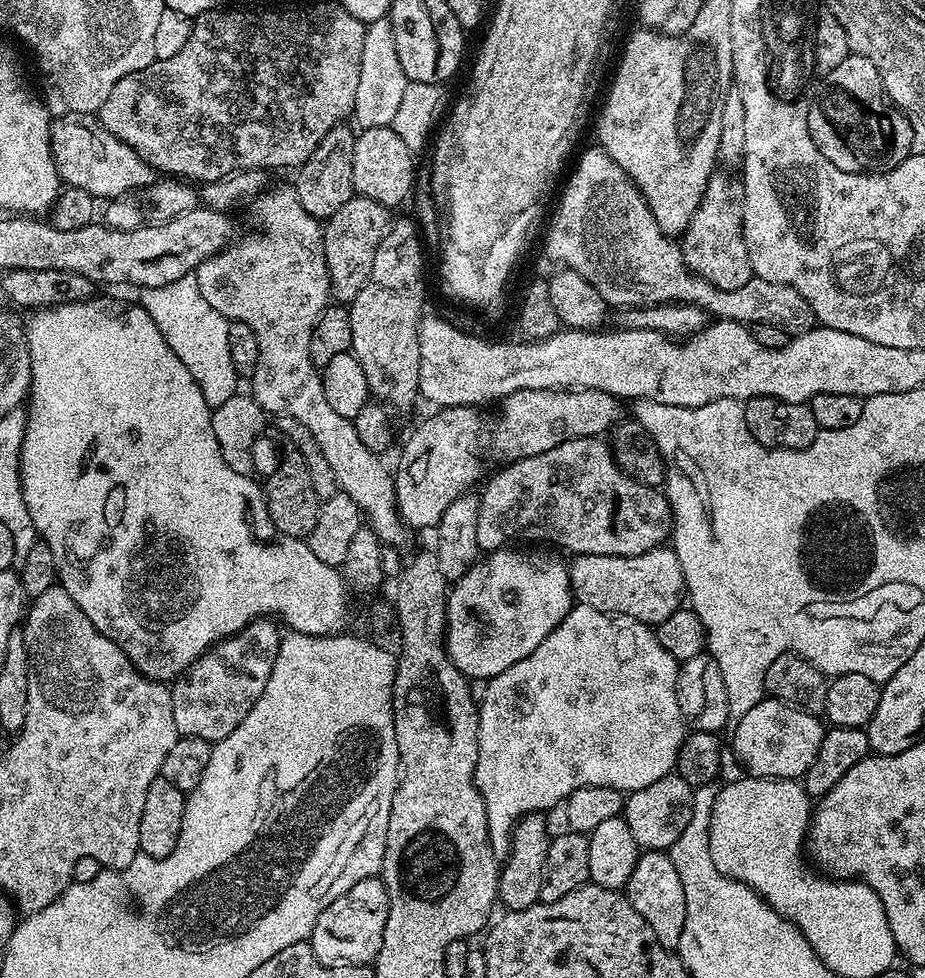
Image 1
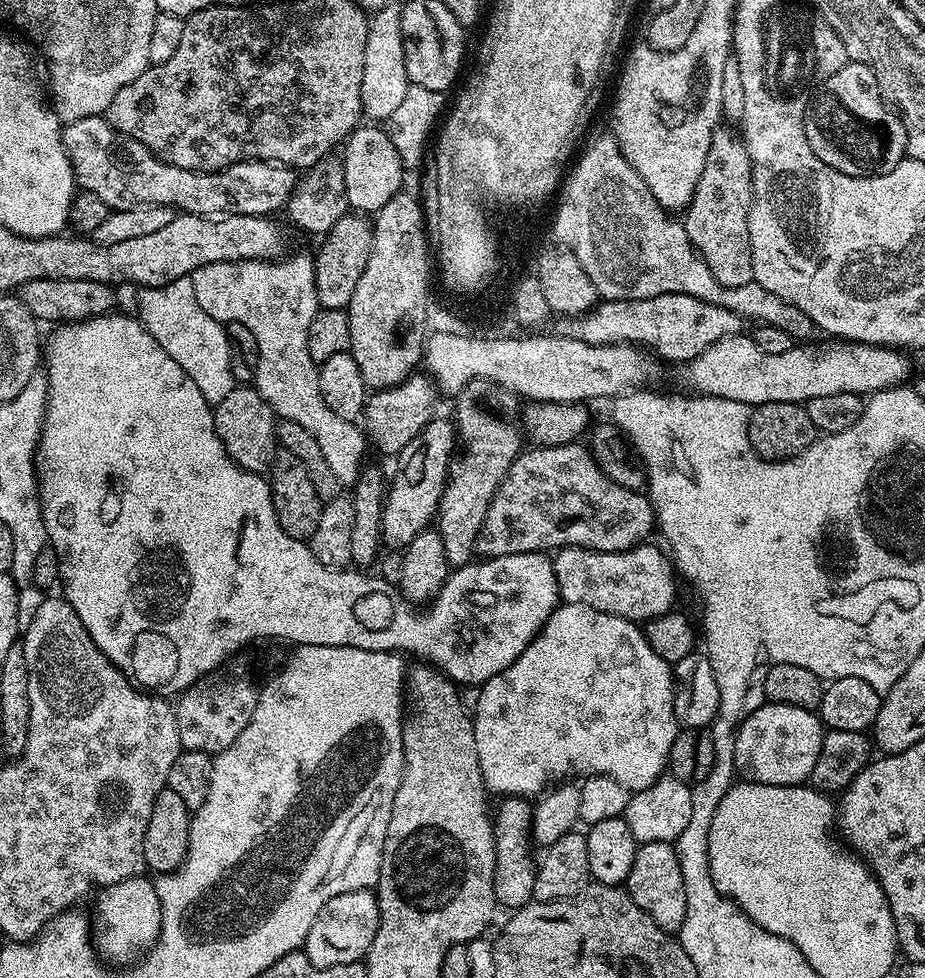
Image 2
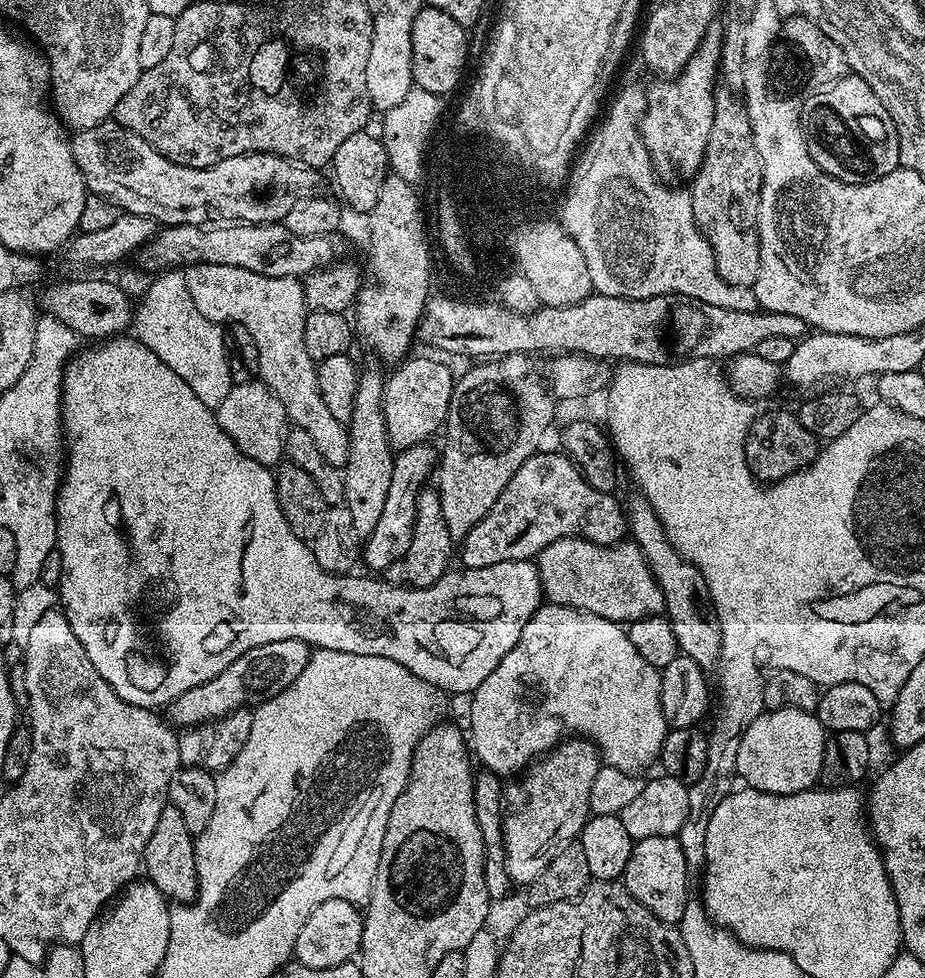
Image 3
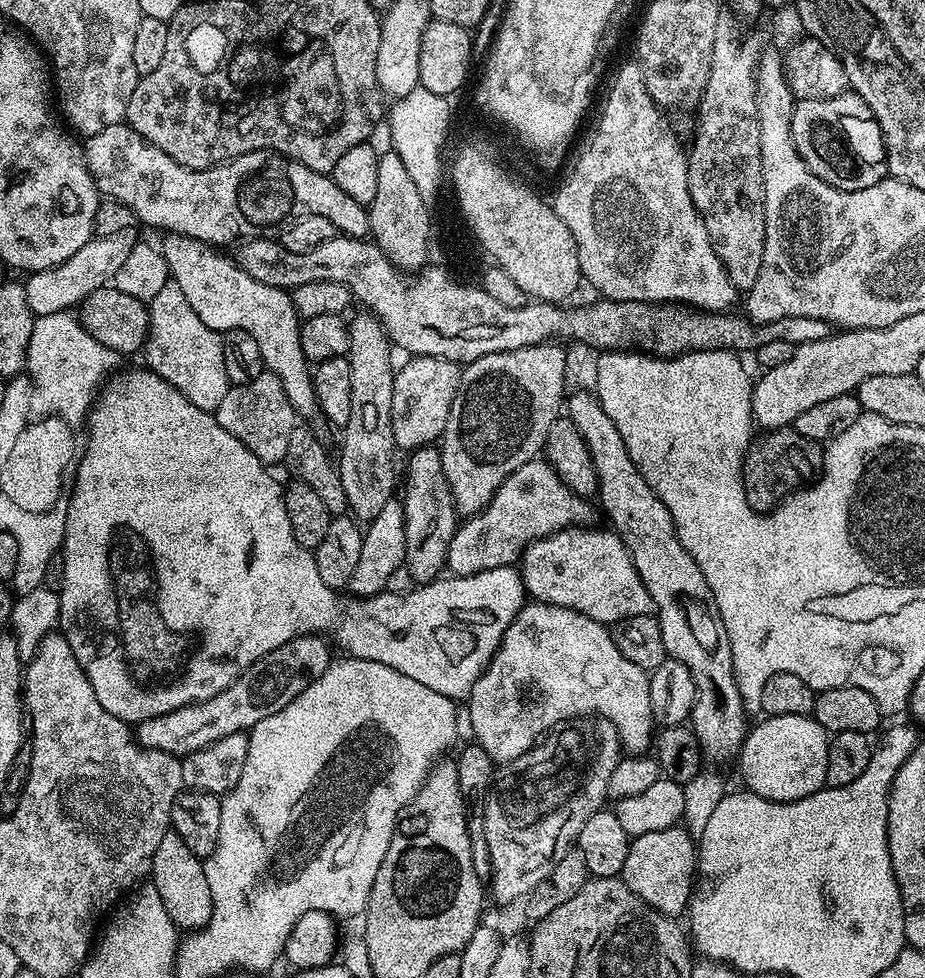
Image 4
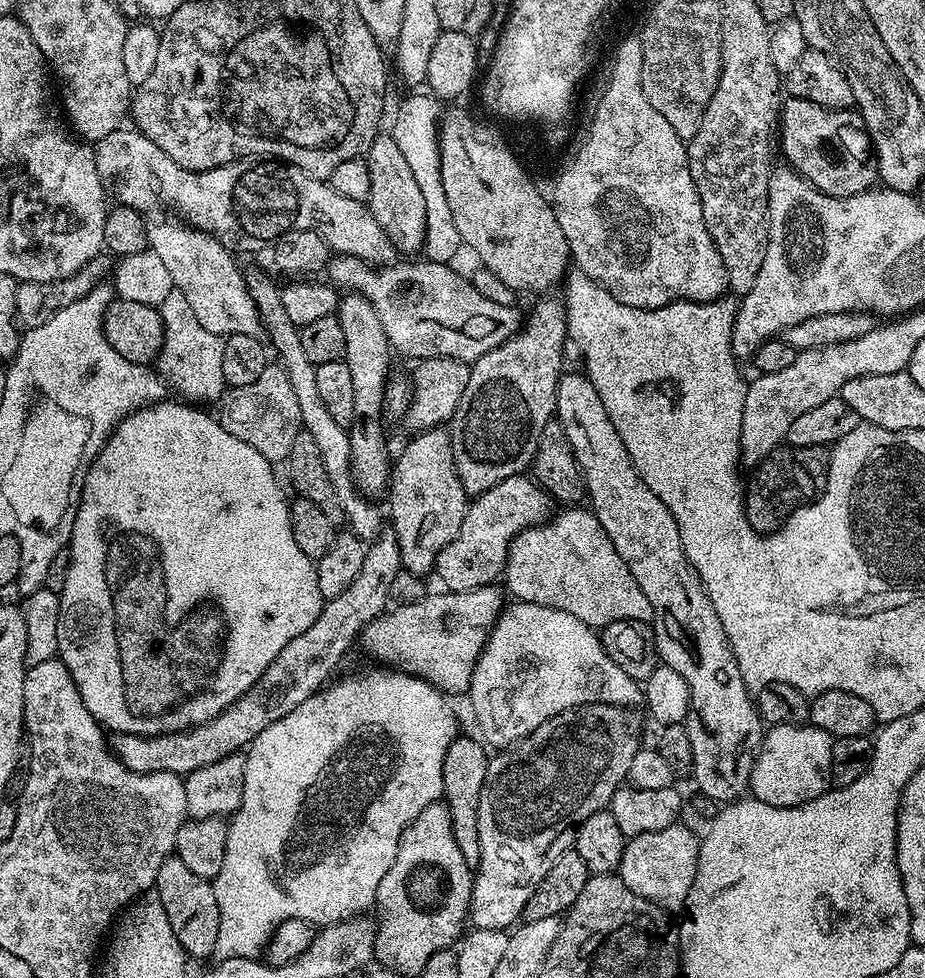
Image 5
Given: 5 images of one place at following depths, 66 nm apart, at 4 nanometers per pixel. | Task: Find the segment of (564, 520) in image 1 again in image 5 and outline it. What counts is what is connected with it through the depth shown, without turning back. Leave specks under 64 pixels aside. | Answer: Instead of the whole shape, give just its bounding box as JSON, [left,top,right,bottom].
[435,474,550,592]

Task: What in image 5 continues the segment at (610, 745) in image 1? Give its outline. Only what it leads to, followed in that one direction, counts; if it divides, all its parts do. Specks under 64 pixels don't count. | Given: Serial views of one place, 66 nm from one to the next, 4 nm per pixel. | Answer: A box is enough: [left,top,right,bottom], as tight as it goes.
[466,602,642,750]

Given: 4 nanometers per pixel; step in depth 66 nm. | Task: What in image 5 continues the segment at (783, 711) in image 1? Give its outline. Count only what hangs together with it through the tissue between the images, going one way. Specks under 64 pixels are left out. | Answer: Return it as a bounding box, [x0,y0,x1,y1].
[748,723,833,808]

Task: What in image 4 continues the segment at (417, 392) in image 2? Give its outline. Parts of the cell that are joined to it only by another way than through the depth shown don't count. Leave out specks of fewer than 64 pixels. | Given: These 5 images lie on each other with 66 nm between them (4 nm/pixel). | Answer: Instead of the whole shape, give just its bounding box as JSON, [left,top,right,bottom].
[392,356,461,450]

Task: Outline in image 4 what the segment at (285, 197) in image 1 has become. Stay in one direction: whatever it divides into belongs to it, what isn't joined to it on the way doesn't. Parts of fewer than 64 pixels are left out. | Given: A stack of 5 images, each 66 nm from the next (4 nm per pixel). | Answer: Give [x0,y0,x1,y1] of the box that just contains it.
[162,234,318,418]

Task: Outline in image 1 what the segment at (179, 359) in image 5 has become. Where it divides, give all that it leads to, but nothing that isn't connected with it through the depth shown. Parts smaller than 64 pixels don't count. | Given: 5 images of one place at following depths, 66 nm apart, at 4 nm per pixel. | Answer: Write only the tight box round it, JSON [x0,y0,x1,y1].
[138,275,238,408]

